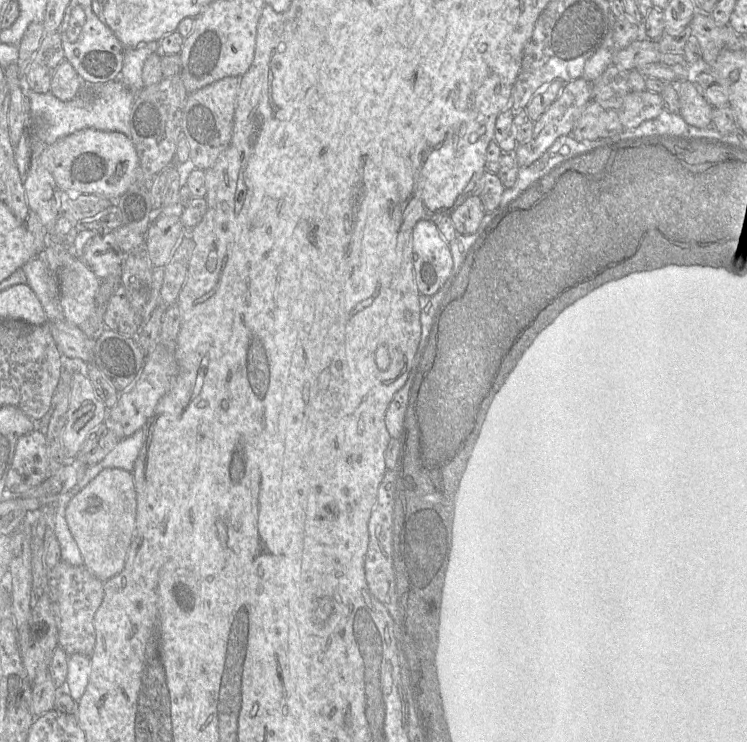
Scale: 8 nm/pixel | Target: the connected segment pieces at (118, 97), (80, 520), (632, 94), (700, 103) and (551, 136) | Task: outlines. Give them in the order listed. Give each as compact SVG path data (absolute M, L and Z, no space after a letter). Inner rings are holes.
M21 77L20 86L25 97L31 100L30 121L46 145L84 128L101 131L117 131L131 138L130 116L136 94L128 89L121 80L107 82L84 81L77 95L70 101L62 101L51 92L37 93Z
M105 468L67 504L65 519L78 545L83 565L99 580L106 581L120 573L125 565L136 523L136 489L133 474L120 468Z
M648 90L630 91L624 97L618 113L624 130L627 130L657 117L663 109L663 100L659 93Z
M685 79L667 83L676 84L676 91L679 98L679 114L688 124L698 128L706 128L712 125L713 106L708 103L708 101L700 93L698 87L692 81Z
M583 77L565 84L557 99L535 121L533 134L530 140L517 145L514 156L520 167L528 166L537 160L559 137L572 132L576 122L587 104L592 100L593 82Z

